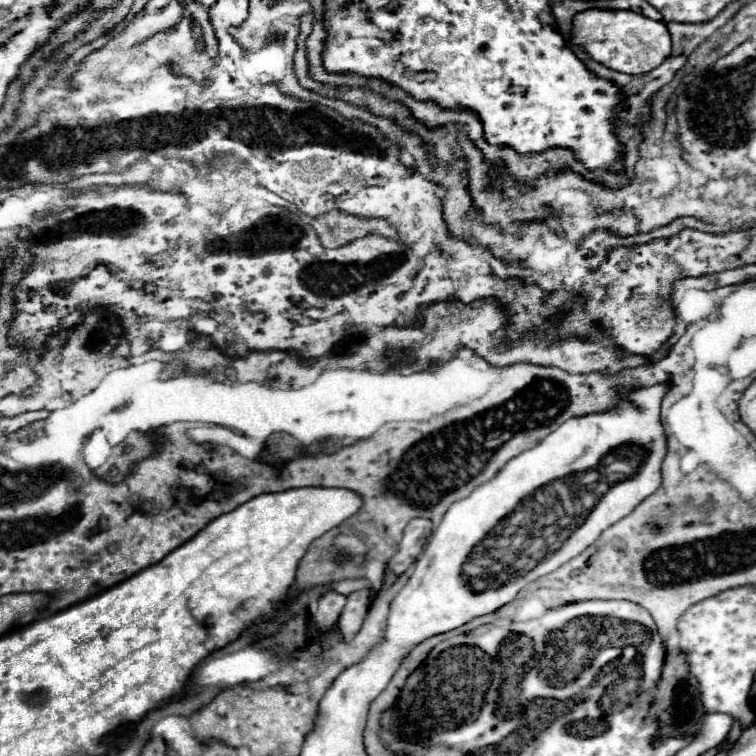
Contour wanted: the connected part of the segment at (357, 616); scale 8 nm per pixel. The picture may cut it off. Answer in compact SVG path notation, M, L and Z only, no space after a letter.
M360 590L360 592L354 592L348 596L346 606L338 620L338 628L340 628L344 640L352 640L352 636L356 636L356 632L360 630L366 614L368 614L368 604L370 604L370 594L366 590Z

